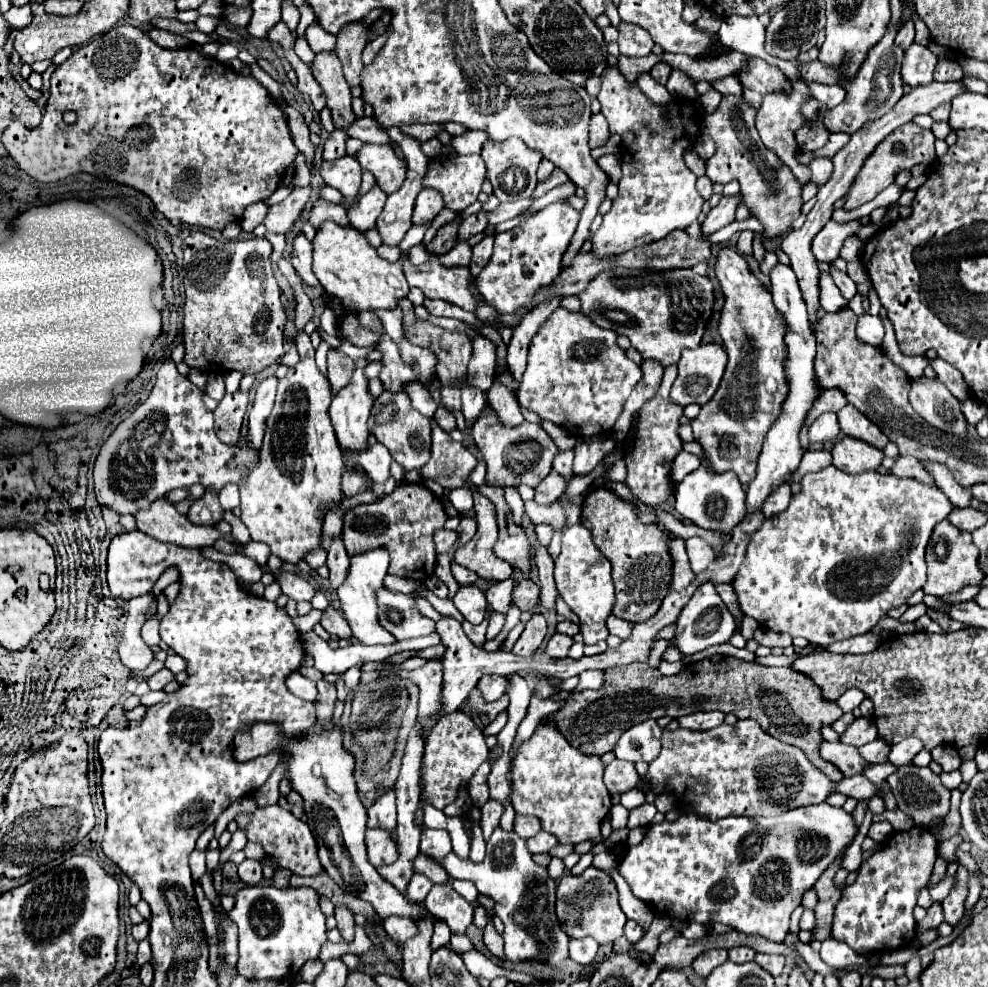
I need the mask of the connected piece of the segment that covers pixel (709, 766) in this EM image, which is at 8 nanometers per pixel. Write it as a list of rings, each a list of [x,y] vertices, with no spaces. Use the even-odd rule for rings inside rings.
[[[752,719],[738,721],[736,725],[720,725],[710,731],[664,731],[662,751],[650,763],[648,773],[640,785],[652,783],[654,791],[682,797],[692,805],[692,813],[710,817],[712,821],[728,815],[770,815],[794,807],[822,803],[832,793],[842,793],[854,799],[870,799],[876,787],[864,777],[846,777],[840,783],[828,781],[806,755],[788,743],[764,733]],[[772,757],[774,759],[766,759]]]

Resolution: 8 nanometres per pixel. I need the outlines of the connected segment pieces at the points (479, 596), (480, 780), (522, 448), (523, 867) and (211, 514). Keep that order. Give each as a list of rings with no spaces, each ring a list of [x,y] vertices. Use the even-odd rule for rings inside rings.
[[[462,585],[452,601],[454,601],[454,607],[464,615],[466,621],[474,625],[482,623],[486,615],[486,607],[488,607],[486,595],[482,589],[478,589],[476,585]]]
[[[489,758],[478,768],[468,786],[469,796],[472,802],[482,807],[490,799],[487,777],[491,771]]]
[[[486,405],[478,415],[474,427],[474,441],[486,461],[486,483],[492,487],[512,487],[512,485],[528,485],[536,487],[550,471],[552,461],[558,453],[558,447],[550,439],[550,435],[536,423],[520,423],[516,427],[500,425],[496,411]]]
[[[496,827],[492,837],[488,839],[486,859],[480,865],[468,859],[458,859],[454,853],[448,853],[442,859],[442,867],[452,877],[472,881],[482,895],[488,895],[496,901],[494,913],[506,925],[502,937],[504,953],[510,961],[544,959],[550,965],[558,965],[568,959],[568,937],[562,933],[560,921],[554,913],[556,883],[548,877],[548,871],[542,871],[542,867],[532,861],[532,853],[526,847],[526,839],[518,837],[516,831],[504,831],[502,827]]]
[[[208,489],[208,493],[204,493],[200,499],[196,499],[188,511],[188,519],[196,525],[214,527],[222,517],[224,509],[218,501],[218,493],[212,493],[212,489]]]

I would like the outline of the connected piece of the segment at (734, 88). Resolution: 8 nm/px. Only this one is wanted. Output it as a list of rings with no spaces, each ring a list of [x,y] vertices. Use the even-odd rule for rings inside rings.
[[[730,75],[730,77],[724,77],[720,81],[714,81],[712,87],[716,91],[720,91],[722,95],[742,95],[742,81],[736,75]]]

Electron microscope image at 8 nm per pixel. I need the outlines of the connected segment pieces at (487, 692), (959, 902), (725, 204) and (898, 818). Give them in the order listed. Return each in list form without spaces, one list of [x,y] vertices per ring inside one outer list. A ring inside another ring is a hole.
[[[491,676],[487,677],[487,680],[488,681],[480,681],[480,683],[478,683],[478,689],[482,691],[482,695],[484,695],[486,701],[496,701],[498,697],[504,695],[507,679],[502,676]]]
[[[959,865],[958,871],[956,871],[956,883],[954,883],[950,895],[942,901],[944,919],[950,925],[956,925],[960,921],[960,917],[964,915],[966,897],[968,897],[968,871],[966,871],[966,867]]]
[[[738,193],[738,195],[724,197],[724,199],[706,215],[706,221],[702,223],[704,239],[706,239],[710,233],[714,233],[714,231],[718,231],[718,229],[722,229],[722,227],[726,227],[728,223],[734,221],[734,213],[736,213],[740,201],[742,201],[742,195],[740,195],[740,193]]]
[[[886,810],[882,814],[873,815],[873,822],[879,822],[883,820],[889,821],[892,824],[895,832],[904,831],[904,829],[910,829],[910,827],[914,825],[912,817],[910,817],[910,815],[906,815],[906,813],[902,813],[900,810]]]

